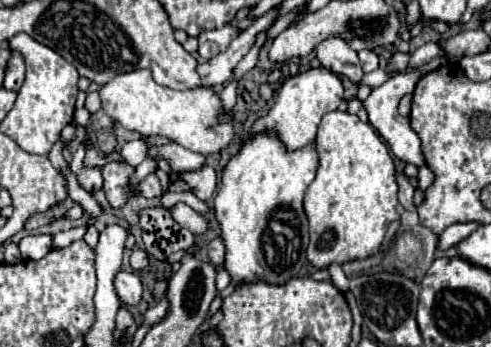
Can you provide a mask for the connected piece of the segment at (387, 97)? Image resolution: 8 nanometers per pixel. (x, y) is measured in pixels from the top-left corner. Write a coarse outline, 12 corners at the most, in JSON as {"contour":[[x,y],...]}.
{"contour":[[436,57],[400,73],[364,101],[370,125],[400,161],[424,165],[420,137],[398,101],[422,75],[446,63]]}

